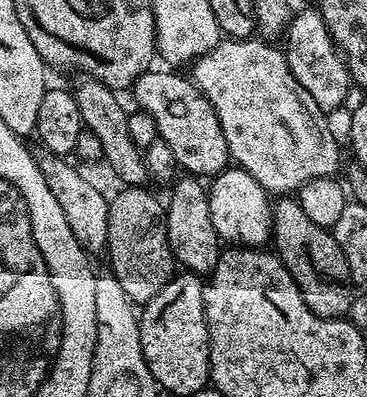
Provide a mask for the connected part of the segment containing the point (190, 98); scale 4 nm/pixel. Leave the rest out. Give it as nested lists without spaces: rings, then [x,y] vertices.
[[[172,69],[156,70],[144,71],[132,84],[130,94],[136,98],[135,106],[154,117],[157,136],[170,145],[177,164],[187,174],[197,177],[219,175],[229,166],[230,156],[226,137],[222,137],[222,129],[218,125],[218,113],[214,113],[208,98],[196,88],[187,74]]]

